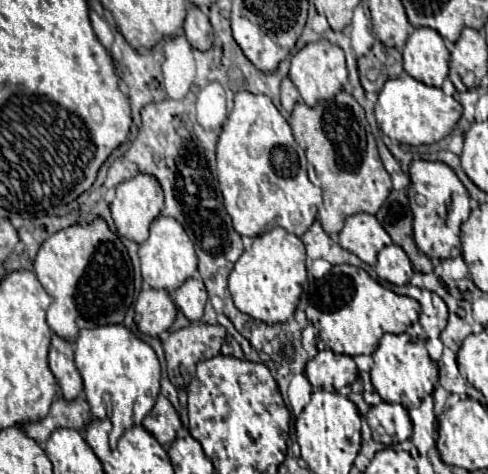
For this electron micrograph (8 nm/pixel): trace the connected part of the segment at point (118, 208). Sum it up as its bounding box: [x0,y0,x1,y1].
[111,174,163,244]

